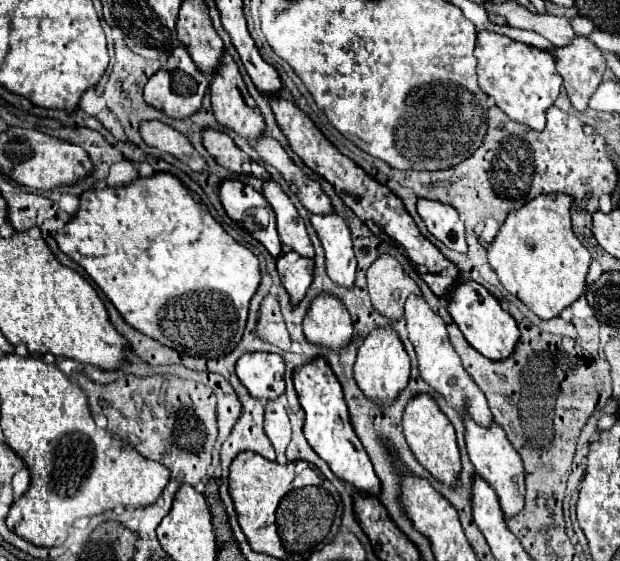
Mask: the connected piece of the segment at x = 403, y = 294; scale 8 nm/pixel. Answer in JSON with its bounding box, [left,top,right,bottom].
[366,255,420,319]

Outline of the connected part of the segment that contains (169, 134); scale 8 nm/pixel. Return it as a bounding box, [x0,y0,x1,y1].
[140,121,208,171]

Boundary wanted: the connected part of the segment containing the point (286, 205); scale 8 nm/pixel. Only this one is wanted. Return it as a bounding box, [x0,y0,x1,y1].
[262,181,314,259]

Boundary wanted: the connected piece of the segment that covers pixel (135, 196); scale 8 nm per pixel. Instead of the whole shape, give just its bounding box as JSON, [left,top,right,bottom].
[54,171,260,359]

